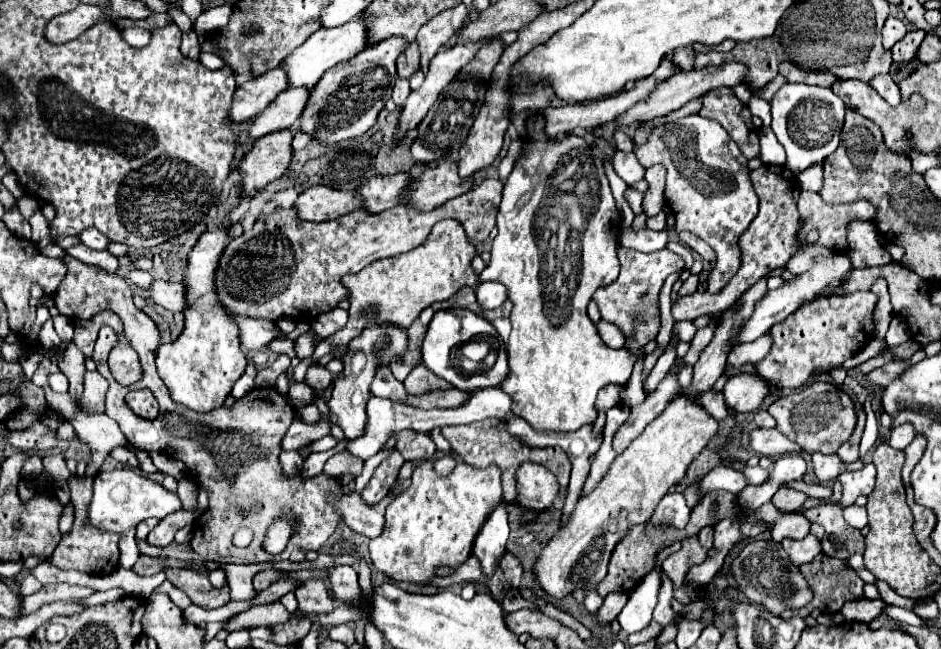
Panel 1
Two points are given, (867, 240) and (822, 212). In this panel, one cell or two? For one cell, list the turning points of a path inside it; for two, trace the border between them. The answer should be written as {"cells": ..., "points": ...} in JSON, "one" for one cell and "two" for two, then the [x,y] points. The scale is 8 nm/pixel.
{"cells":"two","points":[[847,252],[848,229],[850,223],[854,222],[855,220],[862,220],[863,222],[873,223]]}

